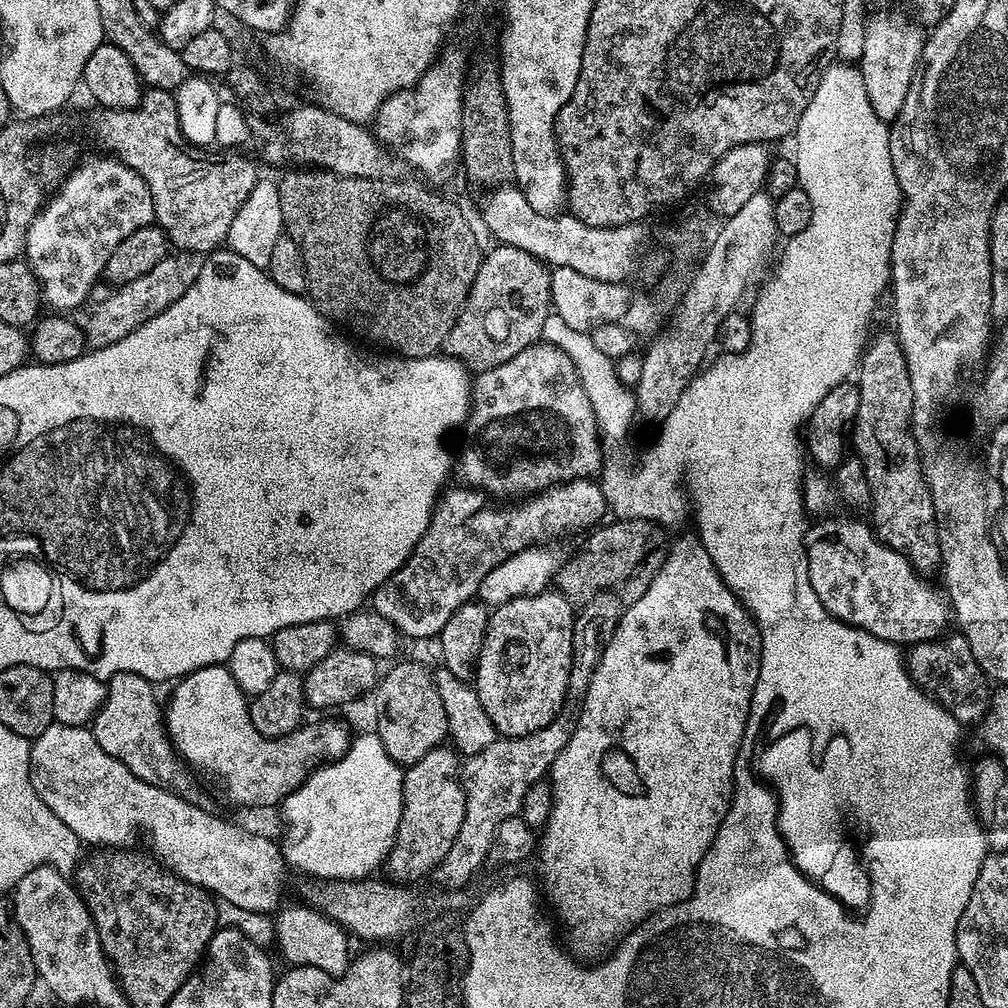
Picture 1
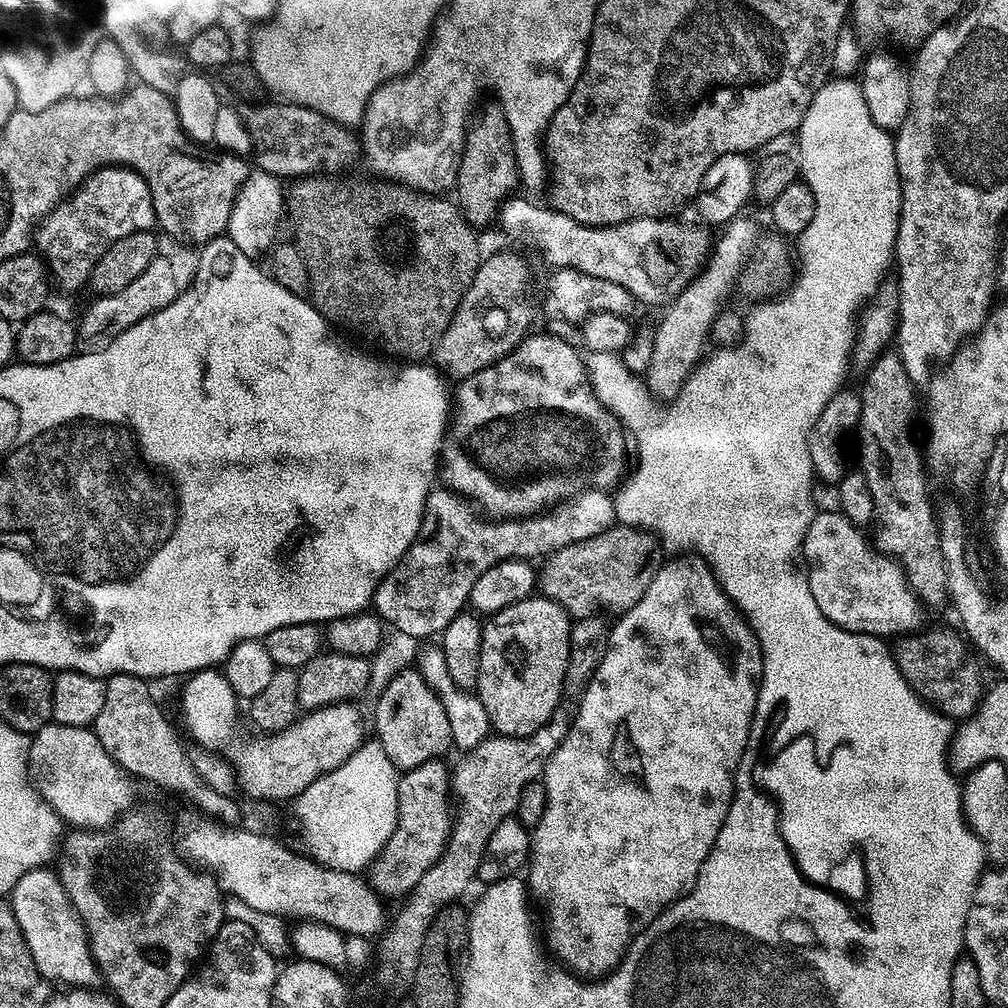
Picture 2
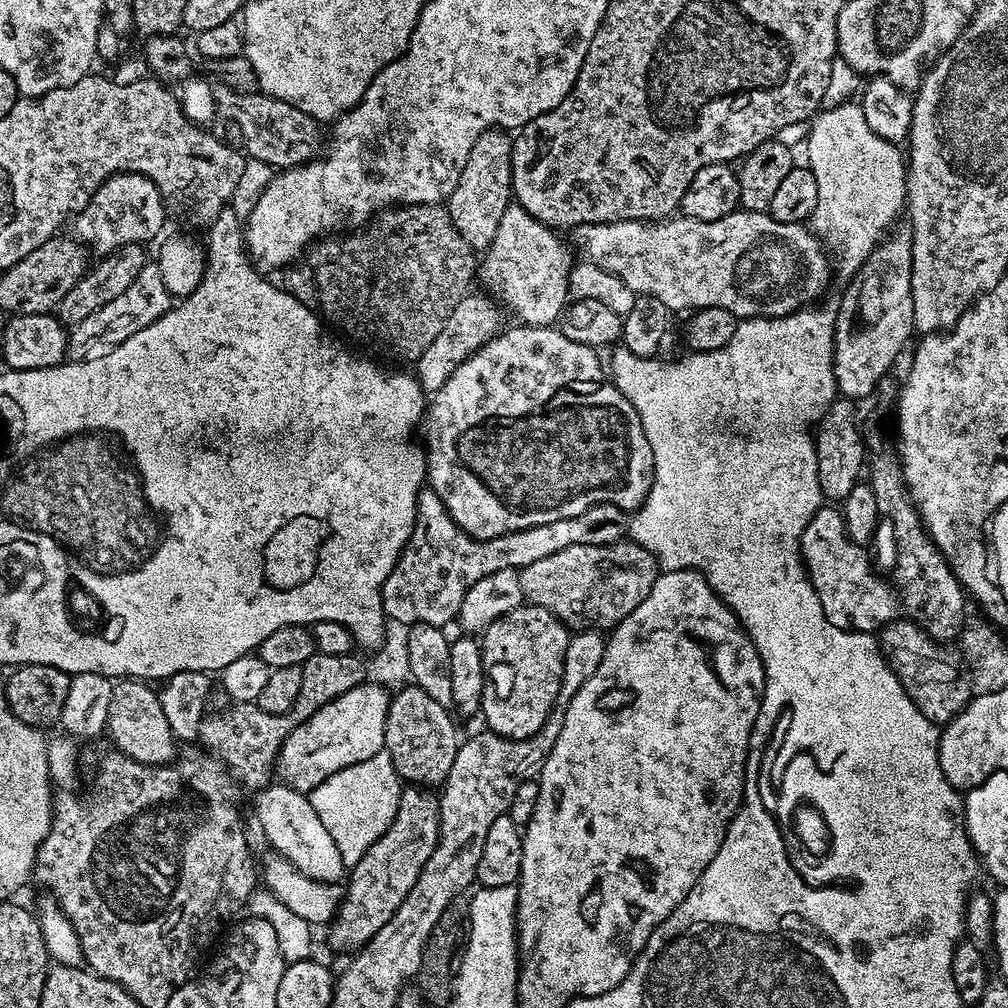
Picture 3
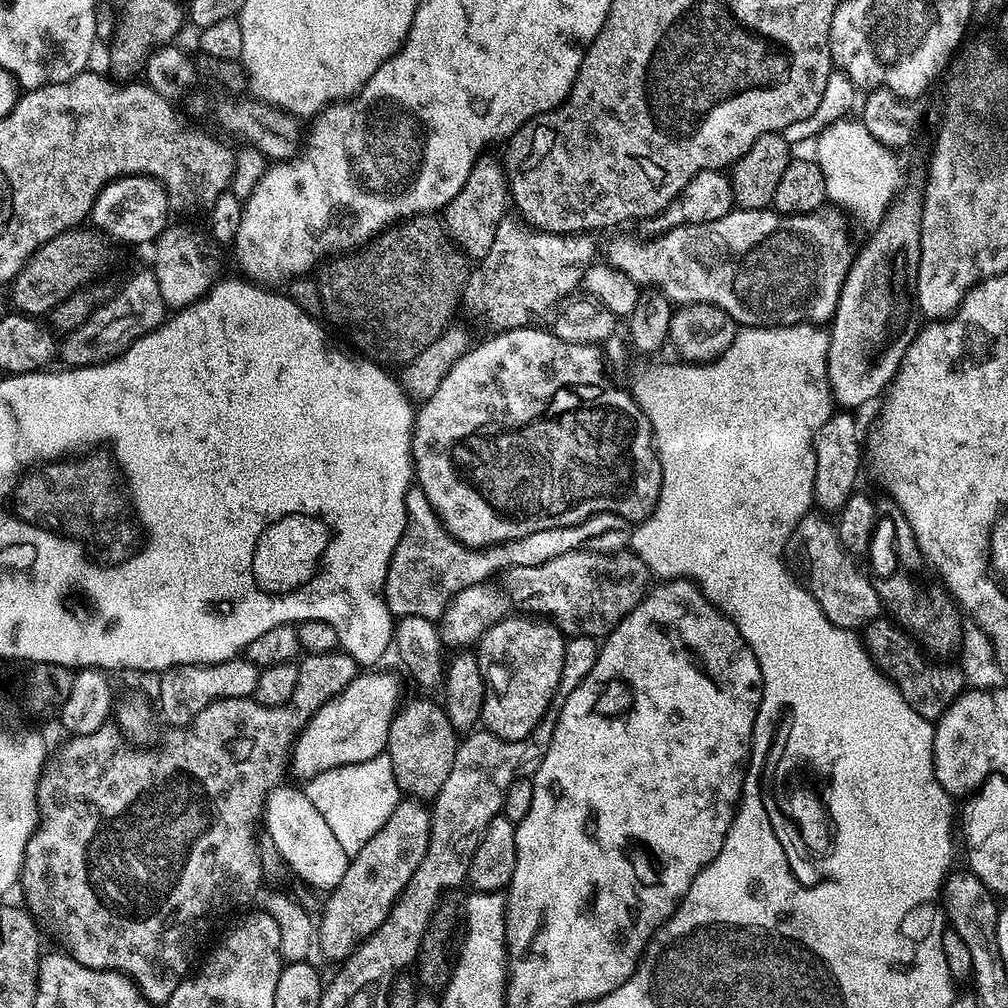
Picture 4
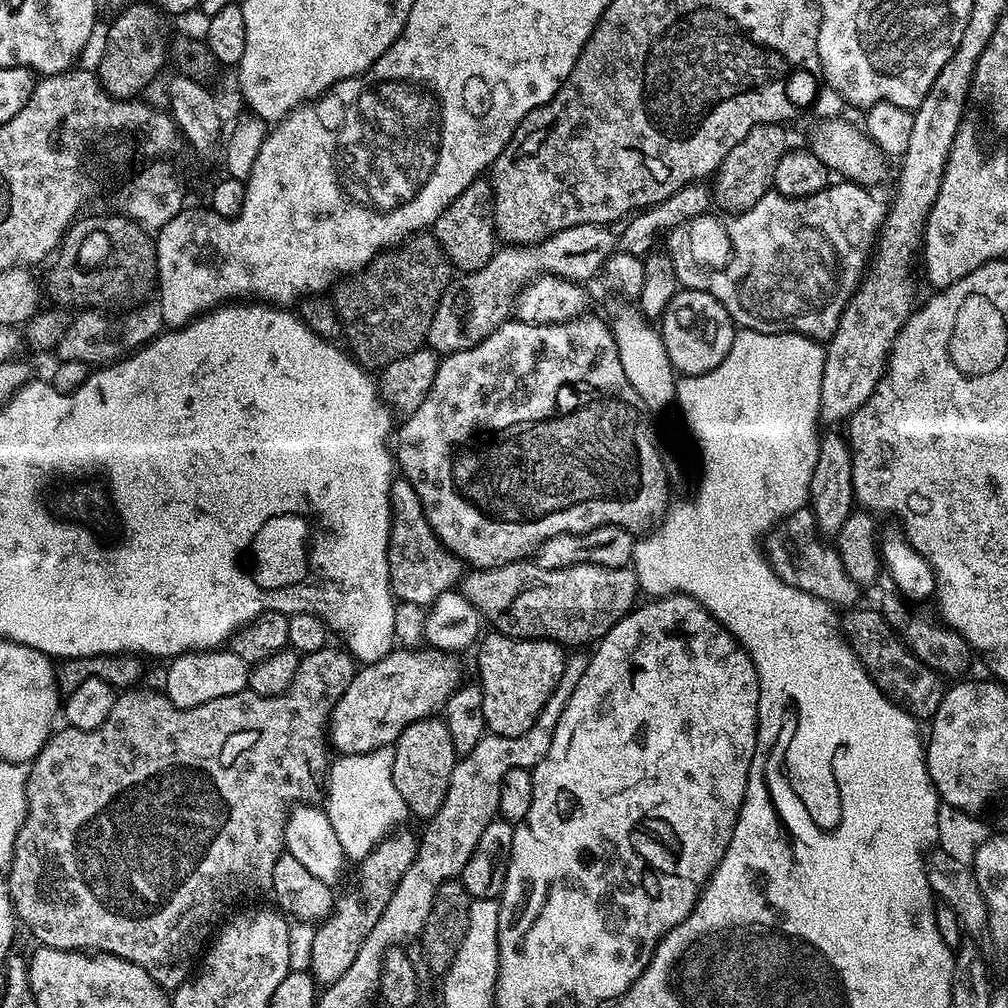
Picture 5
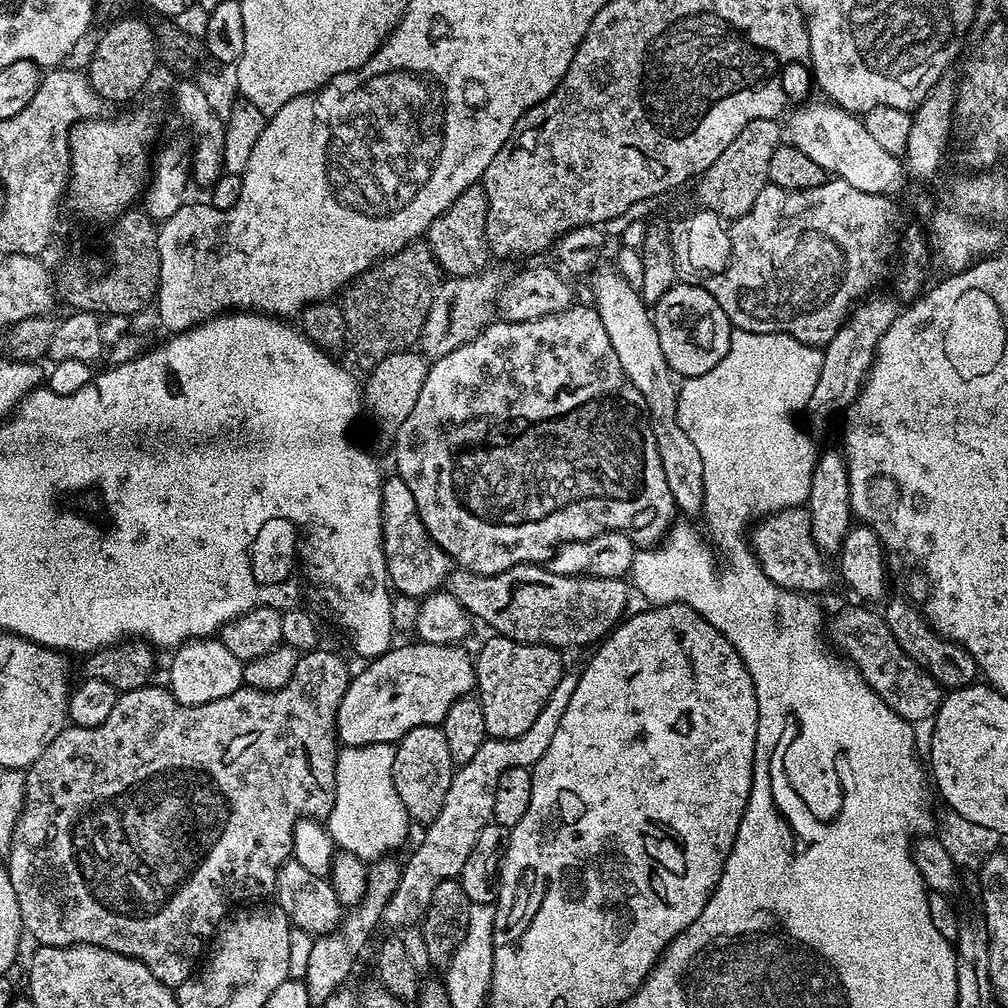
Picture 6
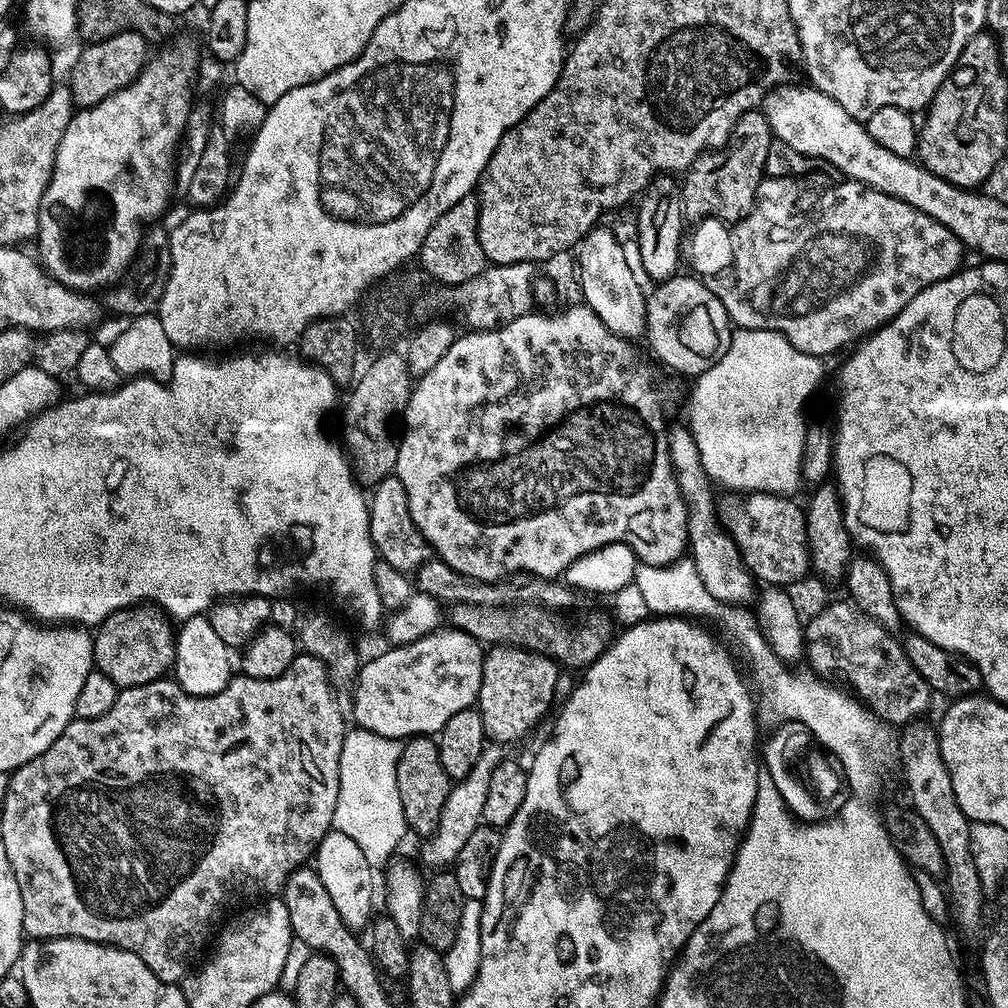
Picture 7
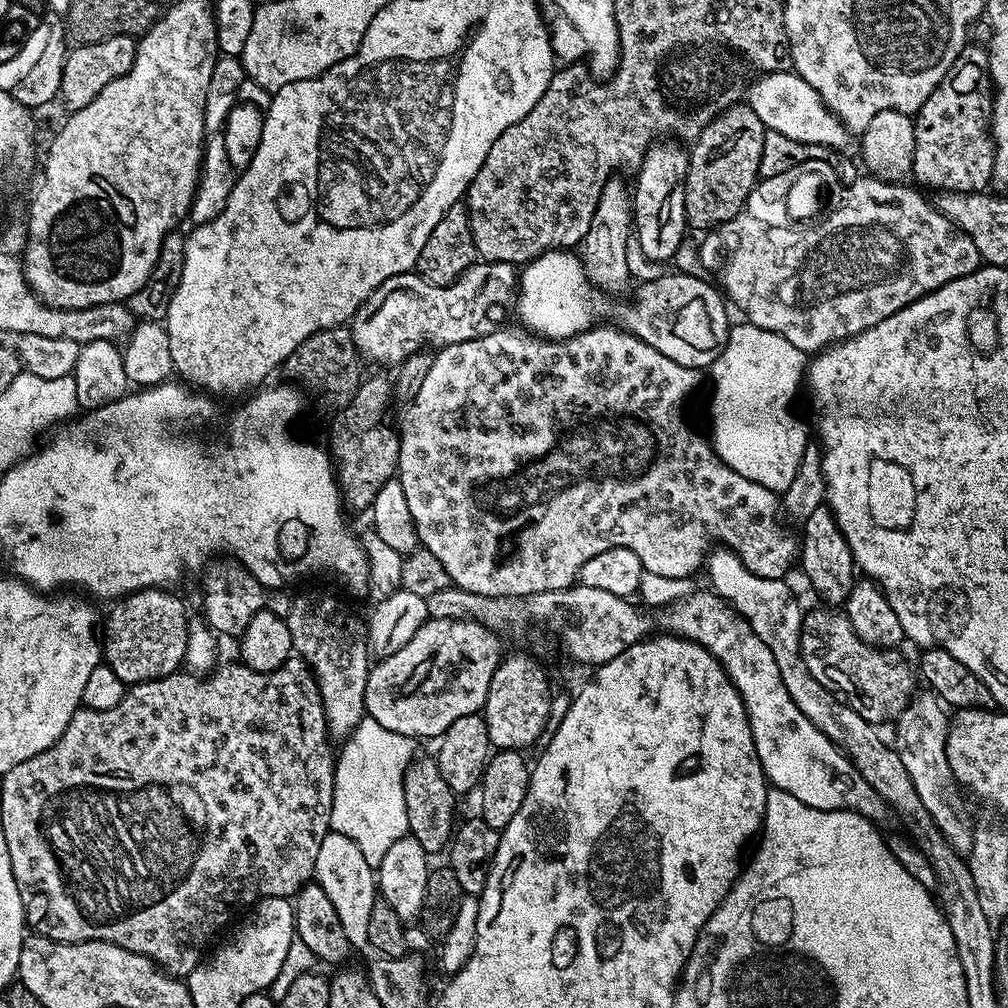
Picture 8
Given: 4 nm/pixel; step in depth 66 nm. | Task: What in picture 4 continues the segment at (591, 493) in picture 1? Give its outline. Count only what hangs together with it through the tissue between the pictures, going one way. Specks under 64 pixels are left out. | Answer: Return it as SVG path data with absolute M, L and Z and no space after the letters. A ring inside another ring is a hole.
M419 486L409 487L406 494L406 526L404 527L404 533L402 538L398 538L398 546L394 546L394 554L390 558L390 566L388 567L388 573L386 574L386 582L384 583L384 601L388 604L388 609L392 611L393 617L399 618L408 615L421 615L422 618L430 619L433 621L439 621L440 616L446 610L446 606L454 599L459 592L466 590L470 586L475 584L483 584L491 581L491 576L499 577L501 573L514 566L542 566L542 562L550 562L552 558L558 558L562 554L567 552L601 552L602 554L610 554L611 552L625 551L631 545L632 542L632 530L633 525L629 521L624 520L617 512L599 512L594 514L590 518L586 518L581 524L571 524L570 526L562 526L561 528L551 528L550 530L538 530L538 534L526 534L526 538L518 538L517 540L511 540L505 544L492 544L488 548L467 548L462 542L458 542L449 534L444 528L444 523L440 521L436 516L436 511L430 506L430 502L426 498L426 494L419 488Z

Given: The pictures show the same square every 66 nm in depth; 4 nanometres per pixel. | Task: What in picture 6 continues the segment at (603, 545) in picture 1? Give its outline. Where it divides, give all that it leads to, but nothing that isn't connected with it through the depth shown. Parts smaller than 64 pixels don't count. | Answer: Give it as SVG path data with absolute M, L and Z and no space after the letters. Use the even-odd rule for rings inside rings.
M539 563L515 564L497 576L457 567L448 574L446 590L458 598L469 616L489 624L495 635L523 644L548 644L557 650L603 641L629 611L627 579L554 574Z

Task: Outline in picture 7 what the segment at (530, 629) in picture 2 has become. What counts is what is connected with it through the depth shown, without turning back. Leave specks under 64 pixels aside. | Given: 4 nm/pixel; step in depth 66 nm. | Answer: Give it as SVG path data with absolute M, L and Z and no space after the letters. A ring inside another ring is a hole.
M497 644L484 653L482 686L478 711L484 723L484 735L489 741L509 746L520 740L544 715L556 696L561 665L540 652L514 648L511 644Z

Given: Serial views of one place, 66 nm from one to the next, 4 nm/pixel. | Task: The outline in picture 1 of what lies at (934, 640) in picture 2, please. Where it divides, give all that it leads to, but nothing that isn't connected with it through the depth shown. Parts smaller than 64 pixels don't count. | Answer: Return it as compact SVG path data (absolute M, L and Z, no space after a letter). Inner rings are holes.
M962 634L955 635L918 642L907 649L906 656L909 661L932 660L928 664L928 673L925 674L923 683L932 684L939 703L947 708L951 716L960 721L961 725L968 726L975 720L976 723L983 721L984 715L988 712L990 681L980 663L974 658L967 638Z

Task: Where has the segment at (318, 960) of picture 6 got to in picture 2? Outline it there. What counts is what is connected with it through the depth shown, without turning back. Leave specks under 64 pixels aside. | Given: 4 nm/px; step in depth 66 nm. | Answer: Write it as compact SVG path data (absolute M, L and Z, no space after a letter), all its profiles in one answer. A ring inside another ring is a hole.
M443 759L431 760L403 773L398 779L398 818L394 834L382 846L366 872L366 880L381 898L407 897L422 882L422 874L438 862L452 833L453 813L450 811L450 768Z

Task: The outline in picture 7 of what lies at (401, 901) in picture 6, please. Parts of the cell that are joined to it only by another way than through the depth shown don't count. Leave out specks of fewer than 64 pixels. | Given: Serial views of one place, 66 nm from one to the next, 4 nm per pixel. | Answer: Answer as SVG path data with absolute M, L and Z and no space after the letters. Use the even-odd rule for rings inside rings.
M492 742L482 750L478 762L474 762L474 770L466 774L466 778L455 781L448 792L446 806L442 806L442 818L438 818L438 826L434 834L423 841L420 848L421 865L429 864L429 869L444 870L455 865L458 858L458 850L466 844L466 838L482 823L484 815L482 806L486 802L486 789L490 786L490 774L494 772L494 766L498 766L500 761L505 759L506 752L501 745Z

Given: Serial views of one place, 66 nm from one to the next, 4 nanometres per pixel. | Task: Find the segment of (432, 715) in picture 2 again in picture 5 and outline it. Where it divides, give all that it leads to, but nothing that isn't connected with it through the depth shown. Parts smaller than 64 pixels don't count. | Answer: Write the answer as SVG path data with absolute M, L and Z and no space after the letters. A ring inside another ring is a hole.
M440 718L415 720L413 724L406 726L406 730L402 730L396 740L392 767L394 786L398 786L398 794L402 794L405 809L411 815L413 812L420 822L427 822L434 814L438 814L446 798L446 790L450 786L457 759L450 730L447 723Z

